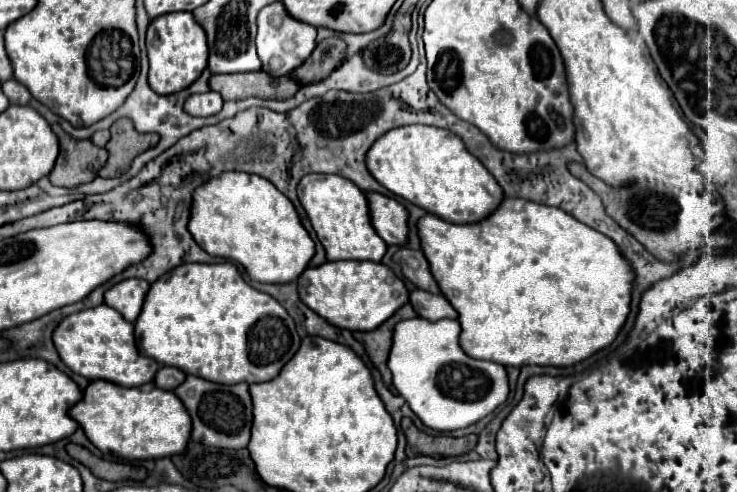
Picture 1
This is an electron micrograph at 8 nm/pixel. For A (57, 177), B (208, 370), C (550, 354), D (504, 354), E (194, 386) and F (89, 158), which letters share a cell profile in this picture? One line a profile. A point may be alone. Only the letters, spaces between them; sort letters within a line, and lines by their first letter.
A F
B
C D
E

